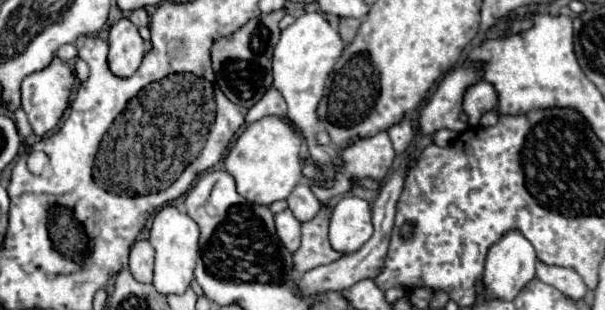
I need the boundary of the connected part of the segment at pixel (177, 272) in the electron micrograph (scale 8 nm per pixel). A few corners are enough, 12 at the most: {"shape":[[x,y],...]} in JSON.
{"shape":[[175,205],[153,219],[153,287],[185,293],[199,253],[197,223]]}

